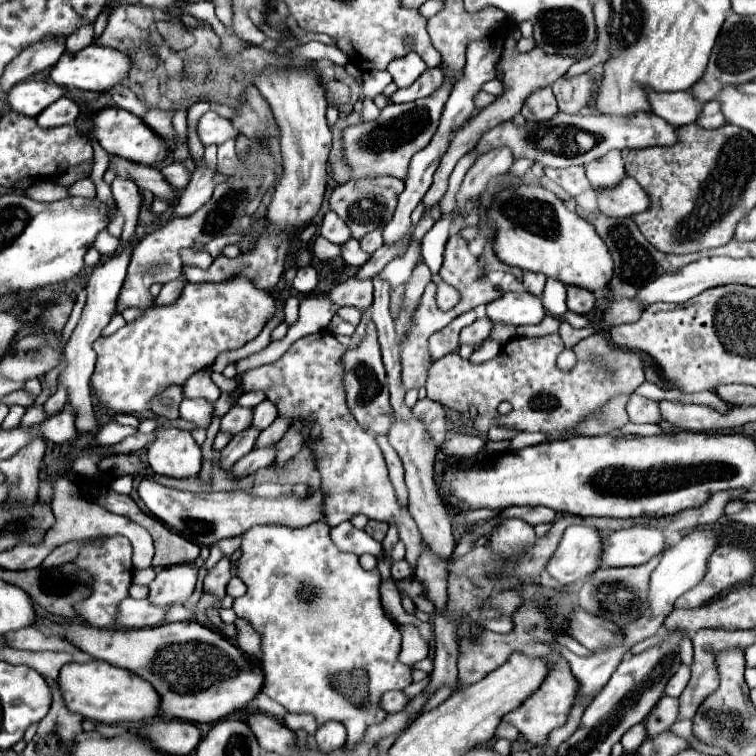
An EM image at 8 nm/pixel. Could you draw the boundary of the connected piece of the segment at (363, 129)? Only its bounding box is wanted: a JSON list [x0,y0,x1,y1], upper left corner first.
[343,75,455,179]

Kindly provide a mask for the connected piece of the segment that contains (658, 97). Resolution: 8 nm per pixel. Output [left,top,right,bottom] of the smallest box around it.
[649,91,701,125]

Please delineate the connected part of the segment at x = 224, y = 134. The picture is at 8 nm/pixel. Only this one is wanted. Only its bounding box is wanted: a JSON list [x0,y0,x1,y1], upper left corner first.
[197,111,239,145]

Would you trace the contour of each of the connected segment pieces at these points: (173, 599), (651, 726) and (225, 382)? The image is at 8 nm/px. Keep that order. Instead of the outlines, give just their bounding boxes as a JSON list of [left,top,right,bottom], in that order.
[[149,563,197,605],[645,695,679,737],[211,373,239,393]]

